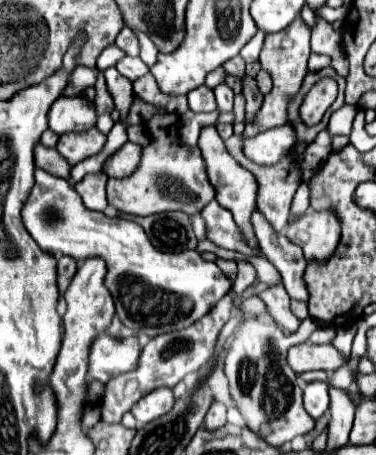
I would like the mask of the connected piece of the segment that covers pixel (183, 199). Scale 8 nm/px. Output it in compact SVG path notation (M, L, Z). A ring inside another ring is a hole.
M167 128L165 134L169 136L169 142L165 142L165 146L151 138L149 148L143 148L141 162L131 176L111 178L107 182L107 200L119 212L133 216L151 216L165 210L181 210L189 216L195 216L213 200L215 190L205 176L205 164L201 160L199 148L181 144L177 128Z

